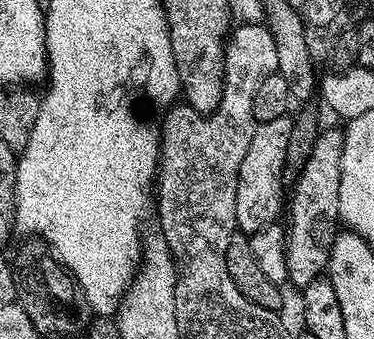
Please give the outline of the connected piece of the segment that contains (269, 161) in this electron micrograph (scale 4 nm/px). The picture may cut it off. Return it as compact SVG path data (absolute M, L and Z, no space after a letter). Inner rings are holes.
M285 116L261 122L255 127L256 131L251 131L236 177L236 230L239 233L249 236L256 234L260 229L275 223L285 209L284 170L286 171L286 148L290 144L292 124L293 119Z

